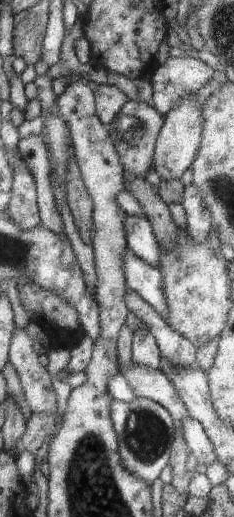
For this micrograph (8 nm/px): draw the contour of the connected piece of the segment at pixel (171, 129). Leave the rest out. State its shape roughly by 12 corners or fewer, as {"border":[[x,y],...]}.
{"border":[[191,97],[163,115],[153,168],[179,179],[196,160],[203,117]]}

